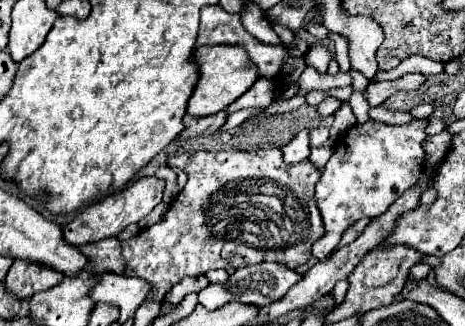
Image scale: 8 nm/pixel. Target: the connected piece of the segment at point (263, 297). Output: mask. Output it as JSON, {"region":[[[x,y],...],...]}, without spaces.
{"region":[[[260,263],[260,265],[248,265],[242,269],[236,269],[230,279],[224,285],[208,285],[198,293],[200,305],[204,307],[222,307],[222,303],[230,301],[242,301],[242,303],[256,303],[256,305],[268,305],[272,301],[282,299],[292,285],[296,285],[302,279],[298,271],[292,271],[280,263]]]}

